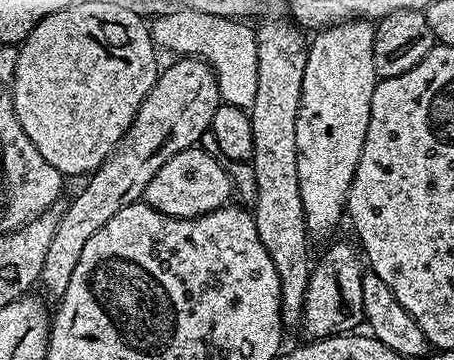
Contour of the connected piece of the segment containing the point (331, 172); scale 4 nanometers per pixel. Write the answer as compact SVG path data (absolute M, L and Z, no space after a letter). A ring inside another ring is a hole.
M341 21L318 30L312 37L307 45L304 85L296 119L296 157L307 231L315 235L333 232L335 224L344 220L347 192L361 159L377 78L373 67L375 25L372 22Z

